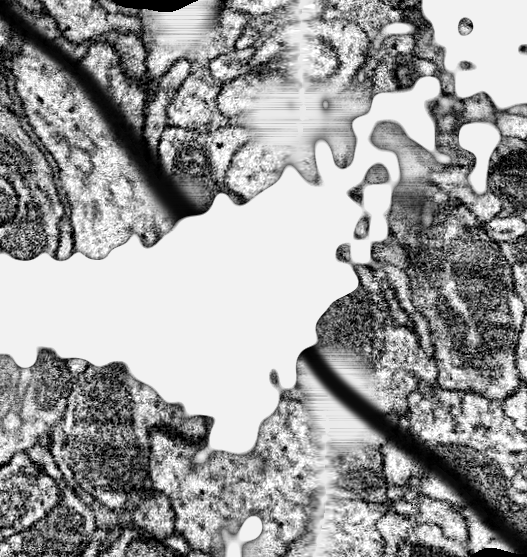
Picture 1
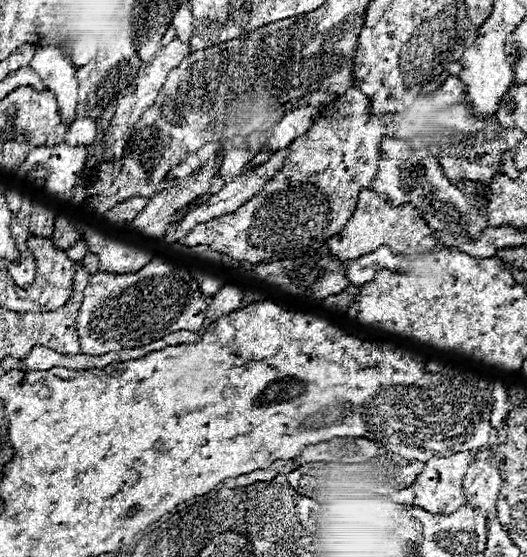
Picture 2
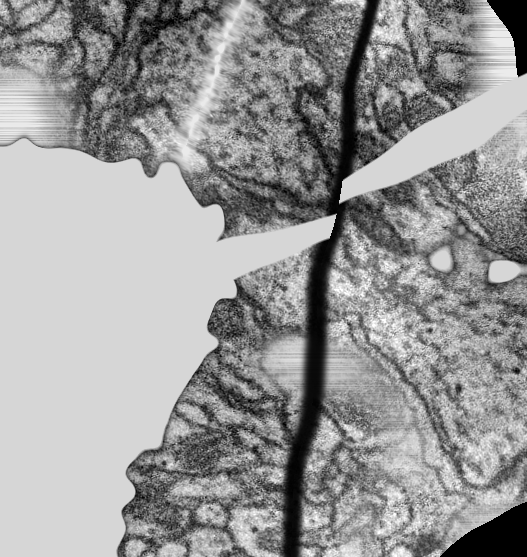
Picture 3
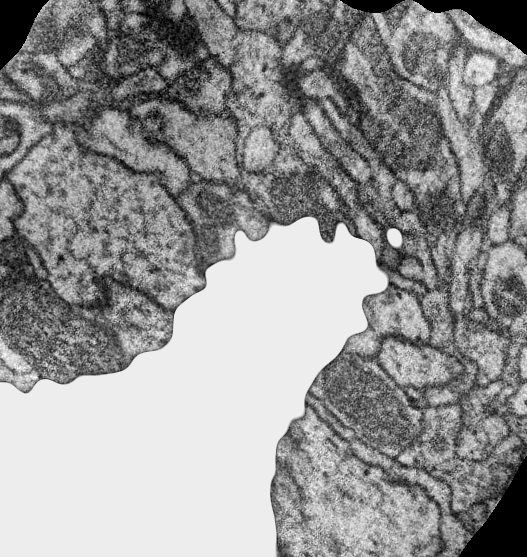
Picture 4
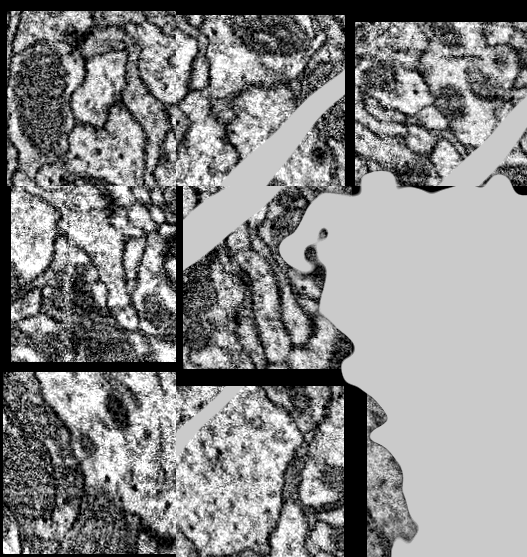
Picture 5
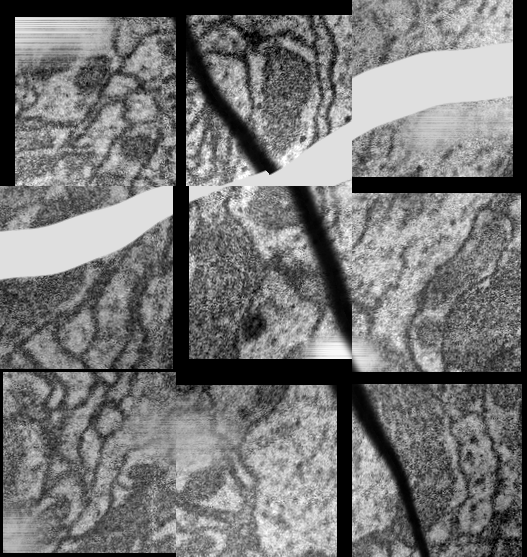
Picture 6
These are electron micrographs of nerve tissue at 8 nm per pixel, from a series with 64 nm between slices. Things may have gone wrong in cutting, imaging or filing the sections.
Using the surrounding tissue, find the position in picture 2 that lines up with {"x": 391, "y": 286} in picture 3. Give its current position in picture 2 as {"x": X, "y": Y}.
{"x": 207, "y": 385}

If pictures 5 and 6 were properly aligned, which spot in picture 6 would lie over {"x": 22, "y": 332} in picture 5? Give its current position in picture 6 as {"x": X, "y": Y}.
{"x": 181, "y": 544}

